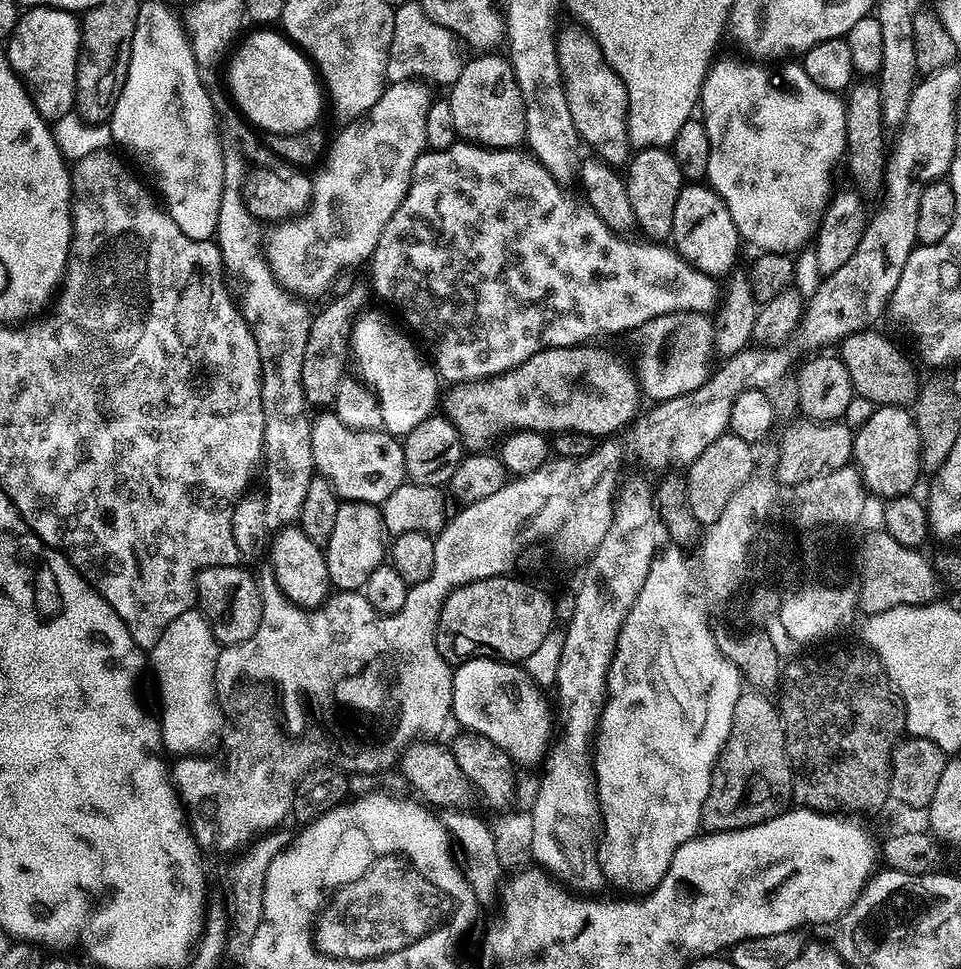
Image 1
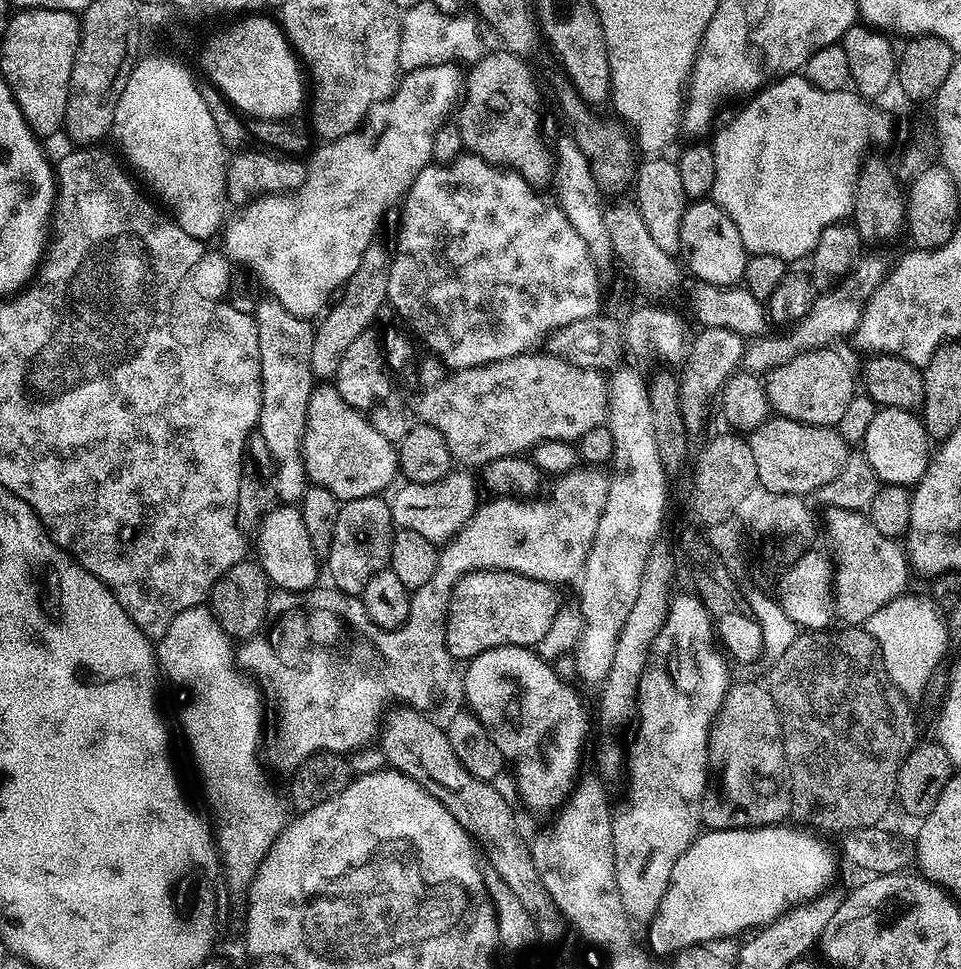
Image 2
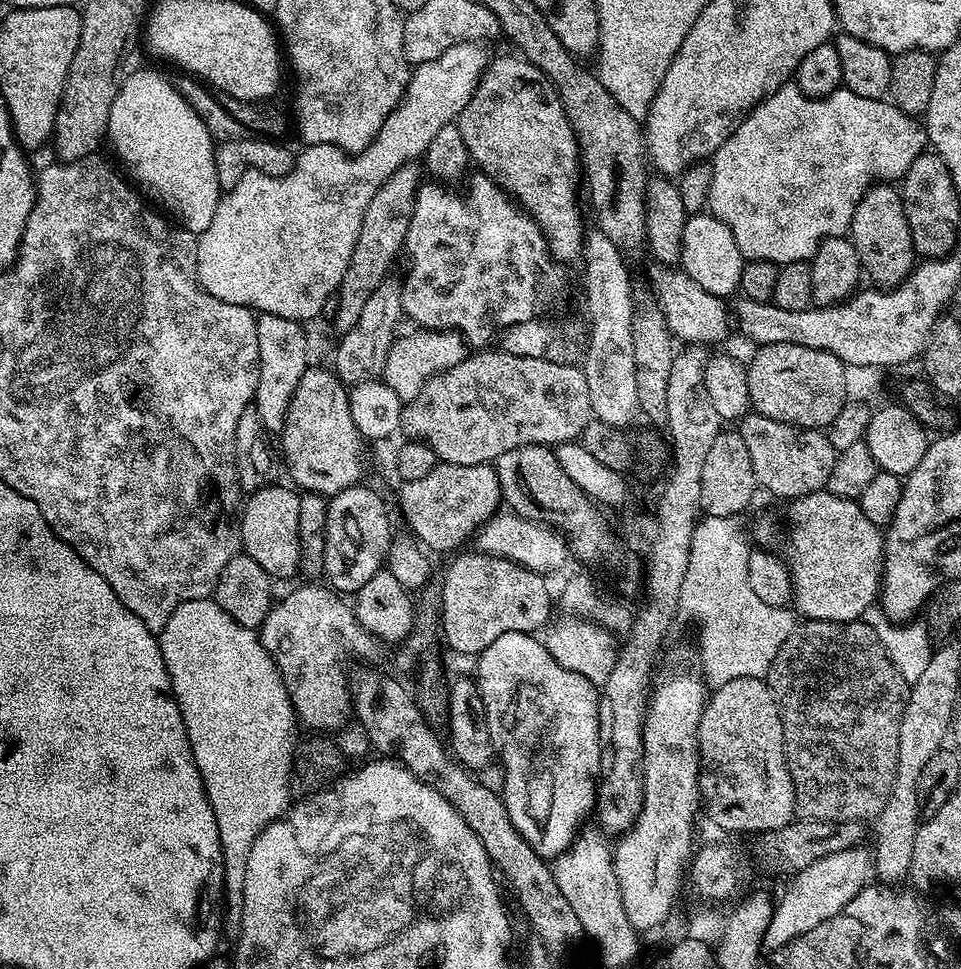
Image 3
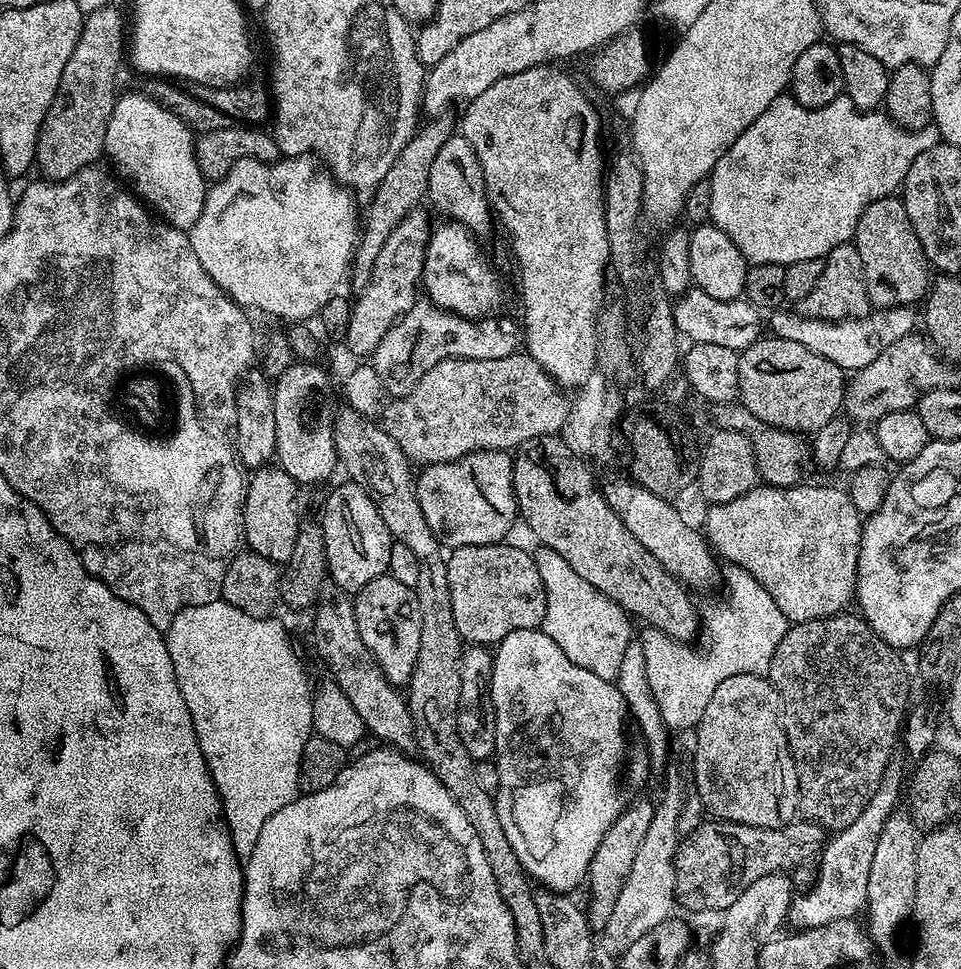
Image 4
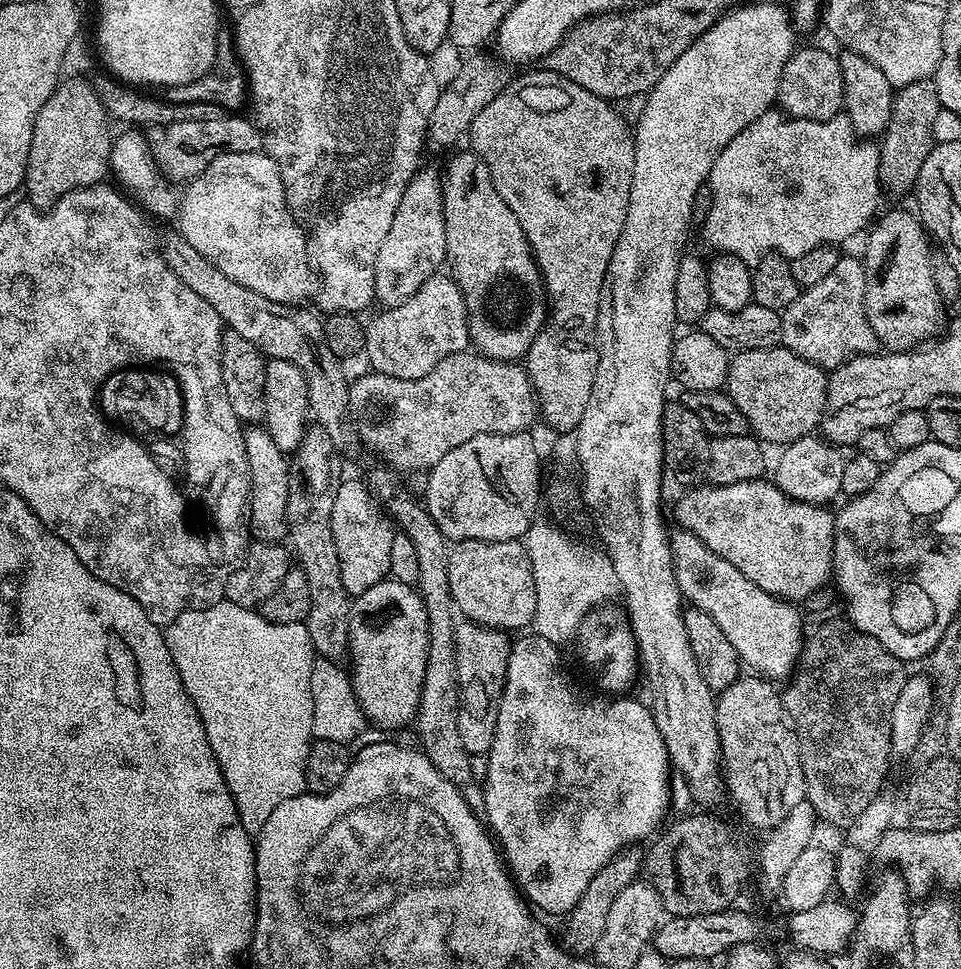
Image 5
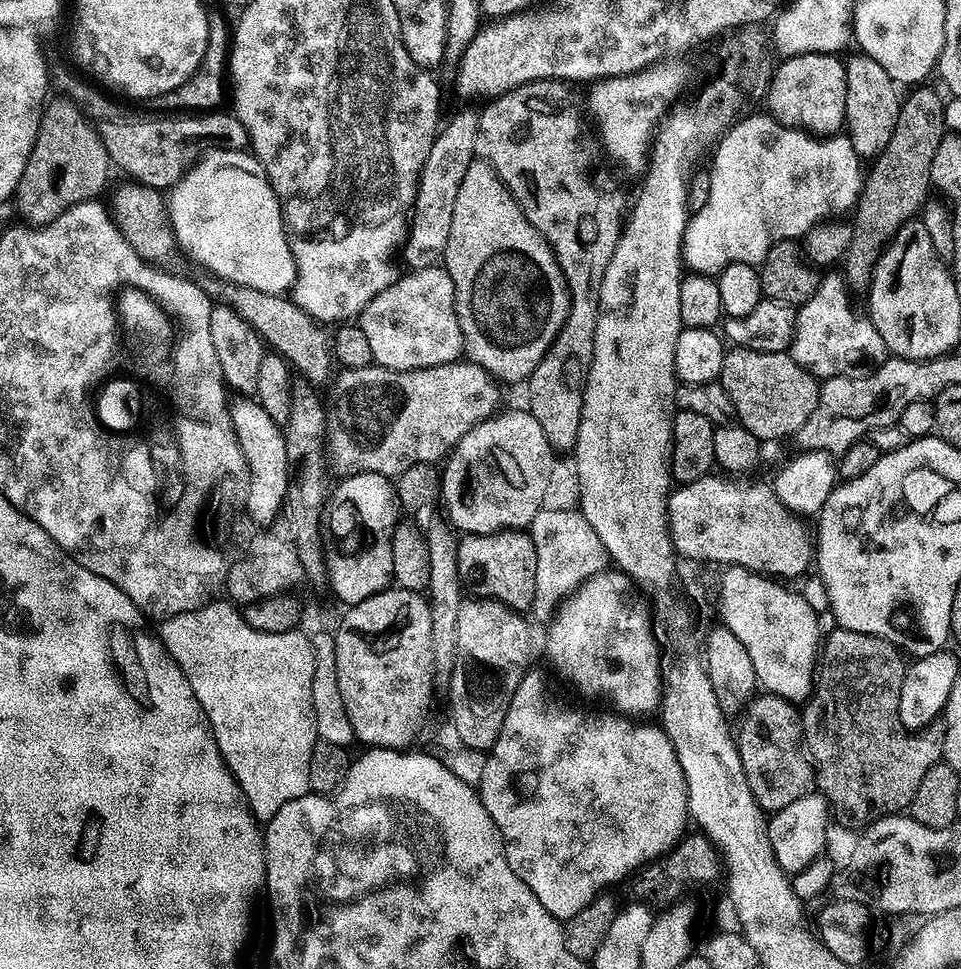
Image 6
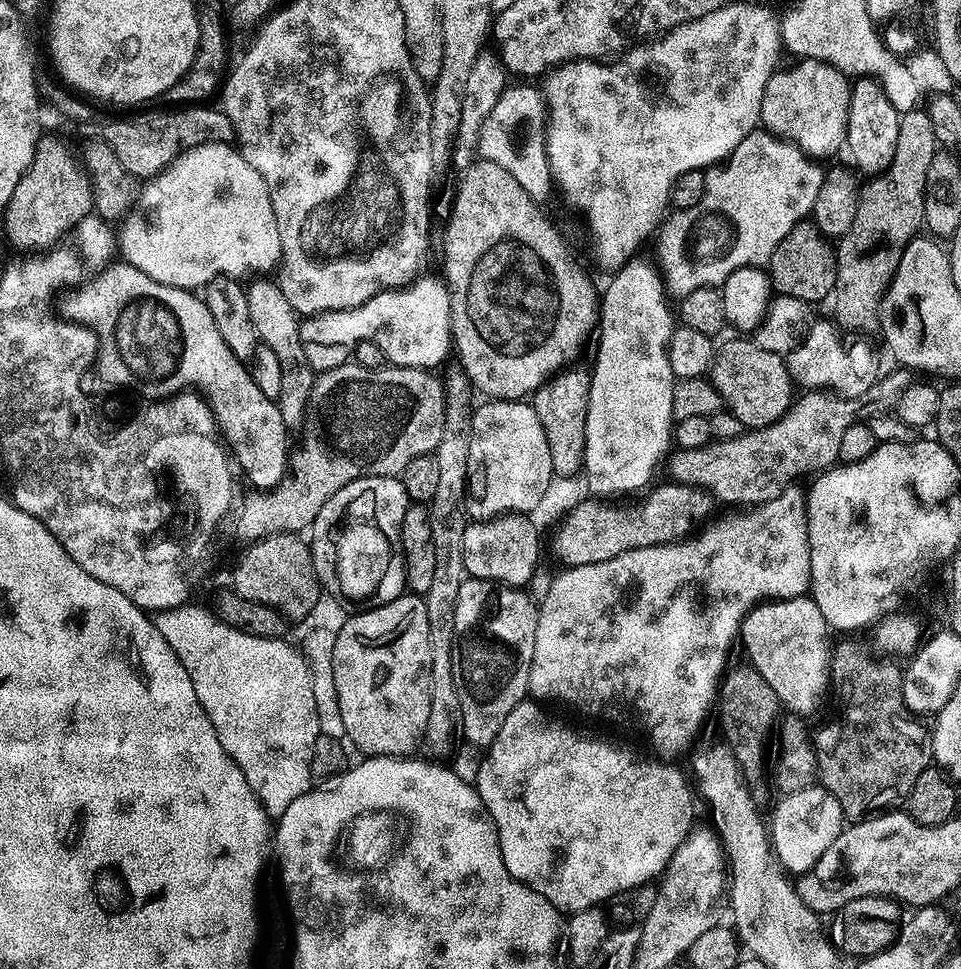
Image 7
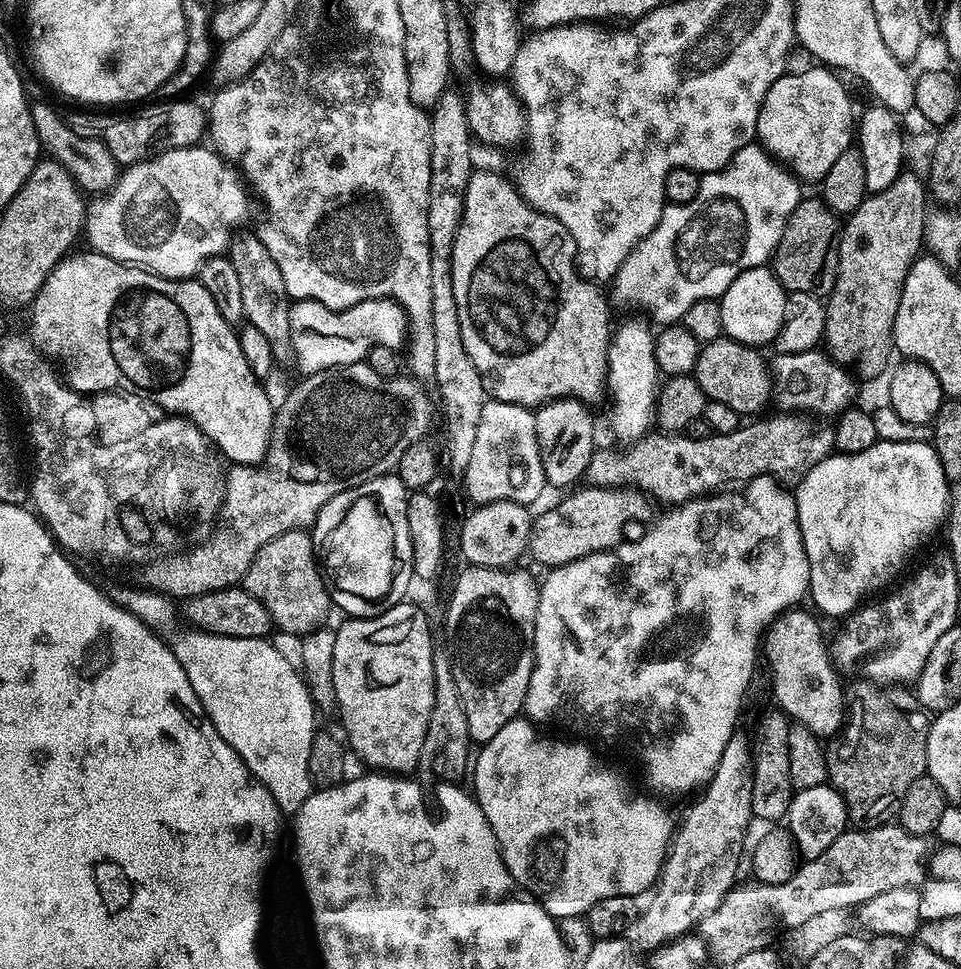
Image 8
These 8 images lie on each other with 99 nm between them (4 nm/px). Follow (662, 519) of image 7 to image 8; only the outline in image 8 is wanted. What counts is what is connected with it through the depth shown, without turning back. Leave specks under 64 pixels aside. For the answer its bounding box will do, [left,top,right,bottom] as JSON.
[527,486,646,570]

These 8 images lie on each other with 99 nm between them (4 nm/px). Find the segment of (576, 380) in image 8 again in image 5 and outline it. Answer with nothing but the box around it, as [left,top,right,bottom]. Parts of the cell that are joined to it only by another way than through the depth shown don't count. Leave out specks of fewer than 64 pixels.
[442,150,546,361]

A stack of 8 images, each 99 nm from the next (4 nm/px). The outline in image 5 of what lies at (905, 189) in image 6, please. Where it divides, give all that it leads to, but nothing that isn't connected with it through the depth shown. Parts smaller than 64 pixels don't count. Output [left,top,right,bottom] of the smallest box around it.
[879,79,941,189]

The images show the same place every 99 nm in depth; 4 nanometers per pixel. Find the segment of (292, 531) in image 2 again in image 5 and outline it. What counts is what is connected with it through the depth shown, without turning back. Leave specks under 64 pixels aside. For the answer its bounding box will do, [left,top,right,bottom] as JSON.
[244,427,290,542]

